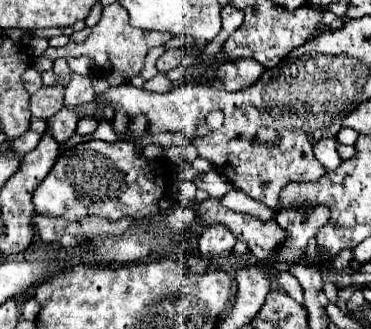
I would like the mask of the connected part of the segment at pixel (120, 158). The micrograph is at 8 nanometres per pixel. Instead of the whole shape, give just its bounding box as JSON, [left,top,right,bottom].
[33,141,163,221]

